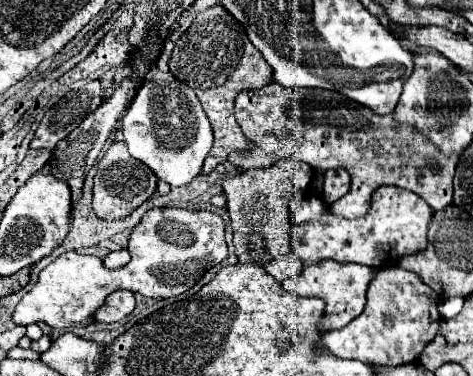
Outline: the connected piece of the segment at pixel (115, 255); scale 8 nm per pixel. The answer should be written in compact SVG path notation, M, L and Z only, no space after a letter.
M120 249L120 251L112 251L103 259L103 264L108 269L117 269L126 265L131 259L127 249Z

